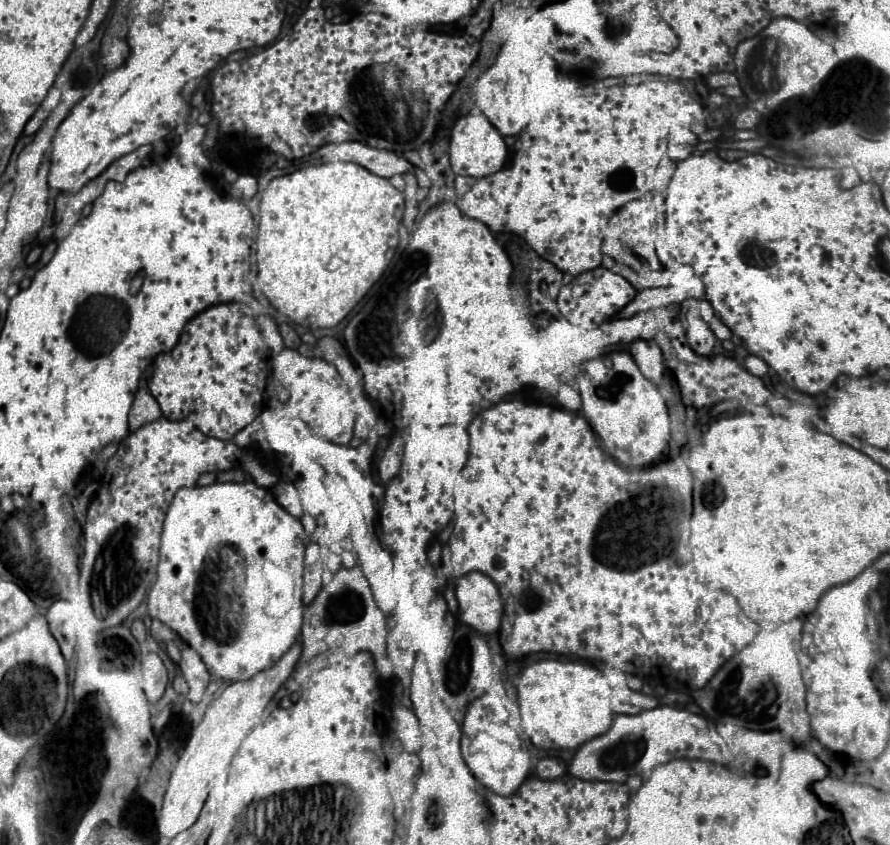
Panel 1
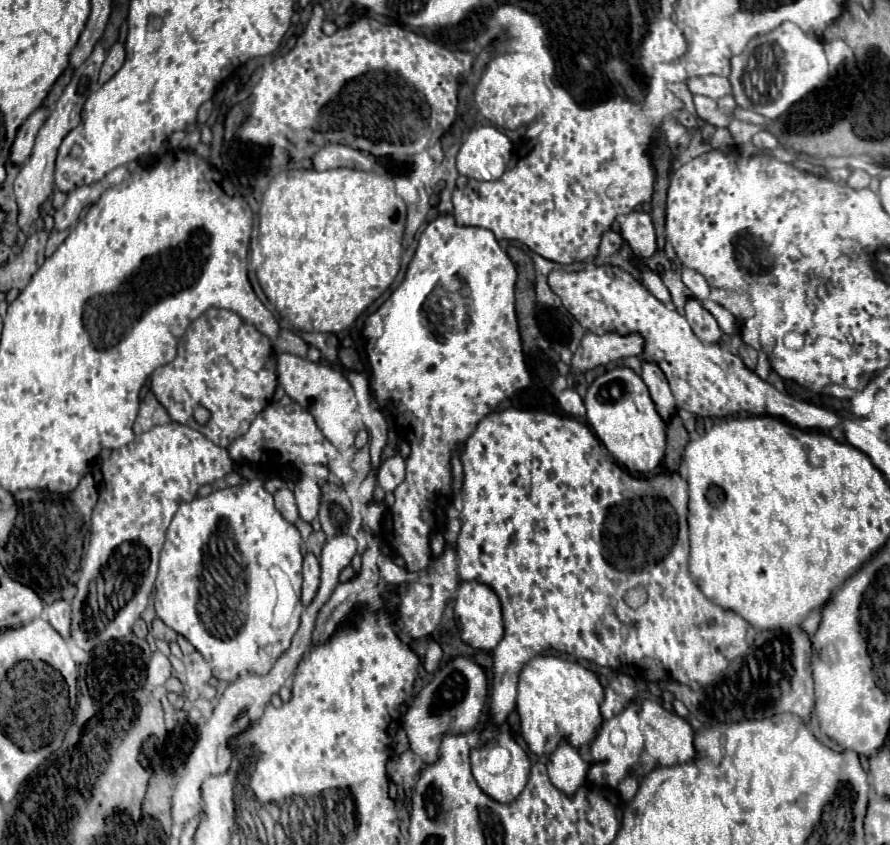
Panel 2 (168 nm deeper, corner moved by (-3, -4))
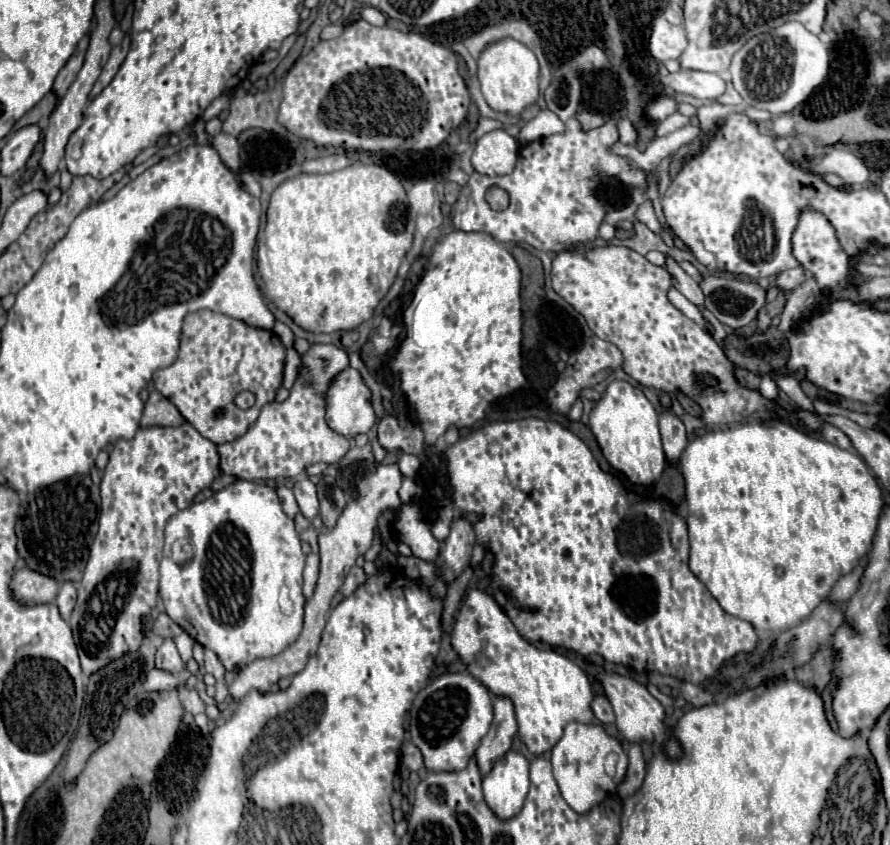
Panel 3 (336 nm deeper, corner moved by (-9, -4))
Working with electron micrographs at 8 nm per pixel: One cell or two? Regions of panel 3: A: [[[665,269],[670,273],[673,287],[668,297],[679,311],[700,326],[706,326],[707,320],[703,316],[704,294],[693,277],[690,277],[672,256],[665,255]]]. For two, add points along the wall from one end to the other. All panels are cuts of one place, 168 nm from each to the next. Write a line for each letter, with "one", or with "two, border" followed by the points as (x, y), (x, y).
A: two, border (676, 289), (689, 299), (701, 310)

